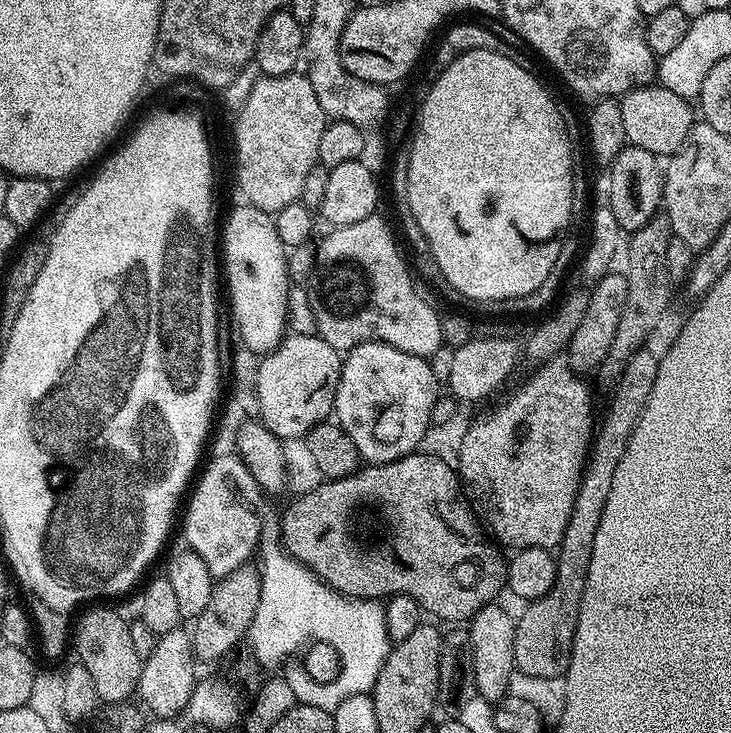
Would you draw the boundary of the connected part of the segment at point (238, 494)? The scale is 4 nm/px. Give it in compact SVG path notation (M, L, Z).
M239 455L220 456L217 460L212 460L208 464L208 469L204 473L199 473L198 479L195 481L194 487L191 489L190 495L186 500L184 512L184 540L187 547L202 558L202 562L206 564L206 570L210 572L212 577L221 578L226 575L233 574L242 565L249 563L253 559L254 553L257 551L260 543L260 522L262 512L260 508L260 495L262 489L256 483L256 479L250 474L250 470L241 462Z

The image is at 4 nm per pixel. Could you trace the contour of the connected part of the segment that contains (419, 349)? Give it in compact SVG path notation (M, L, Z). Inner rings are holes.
M373 214L362 218L362 222L354 222L341 228L333 227L329 232L332 233L316 248L316 271L308 288L310 310L314 312L316 323L316 335L321 336L341 354L351 352L367 340L377 340L406 354L432 358L444 344L440 325L441 313L435 312L416 293L416 288L412 285L412 276L400 257L400 248L396 245L387 222L380 214Z

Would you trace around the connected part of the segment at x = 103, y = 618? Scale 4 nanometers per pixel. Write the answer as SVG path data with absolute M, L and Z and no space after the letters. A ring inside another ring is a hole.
M92 606L87 609L89 610L88 613L85 614L84 617L81 618L80 621L75 621L74 624L74 652L76 648L76 656L75 659L78 661L79 664L82 666L86 666L87 673L90 674L91 681L94 682L94 690L98 694L98 698L101 702L103 702L105 705L108 703L109 706L120 706L123 705L125 702L131 701L128 700L131 698L131 696L134 696L134 693L139 689L140 686L140 665L142 663L142 659L140 658L138 651L134 650L133 647L133 639L130 638L130 630L129 630L129 621L127 619L120 617L118 613L115 612L112 608L96 608L100 606Z

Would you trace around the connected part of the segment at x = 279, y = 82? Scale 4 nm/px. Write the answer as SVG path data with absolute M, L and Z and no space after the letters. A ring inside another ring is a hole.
M261 75L260 80L254 82L254 90L250 90L250 98L246 98L239 112L235 113L234 120L236 133L232 140L236 143L236 184L244 195L243 199L253 208L269 214L281 212L286 206L297 203L306 174L310 174L318 162L318 142L322 139L326 123L324 111L322 106L318 106L314 86L310 86L307 75Z

